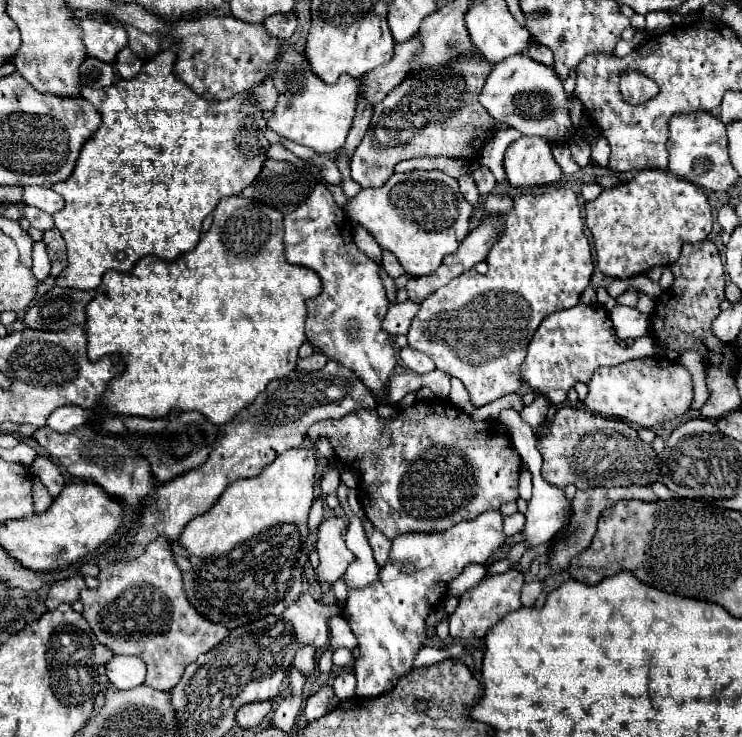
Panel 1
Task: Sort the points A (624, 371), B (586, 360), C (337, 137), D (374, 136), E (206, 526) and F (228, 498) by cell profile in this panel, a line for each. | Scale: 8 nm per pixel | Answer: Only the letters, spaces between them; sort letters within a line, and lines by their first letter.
A
B
C
D
E F

